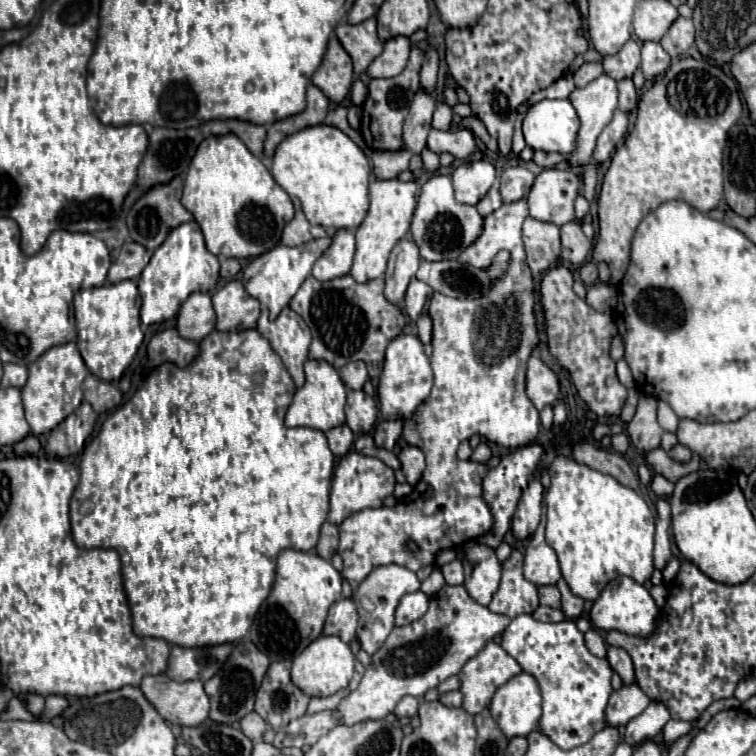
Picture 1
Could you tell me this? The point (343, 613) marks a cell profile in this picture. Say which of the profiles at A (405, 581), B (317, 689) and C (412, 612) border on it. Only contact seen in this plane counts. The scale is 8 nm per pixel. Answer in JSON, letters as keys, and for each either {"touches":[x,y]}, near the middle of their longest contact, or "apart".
{"A":{"touches":[357,615]},"B":{"touches":[337,637]},"C":"apart"}

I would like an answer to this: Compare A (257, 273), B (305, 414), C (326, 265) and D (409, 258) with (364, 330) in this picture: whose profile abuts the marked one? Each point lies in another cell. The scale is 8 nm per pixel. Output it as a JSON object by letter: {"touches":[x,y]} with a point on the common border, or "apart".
{"A":{"touches":[298,289]},"B":{"touches":[325,361]},"C":{"touches":[328,279]},"D":{"touches":[385,296]}}

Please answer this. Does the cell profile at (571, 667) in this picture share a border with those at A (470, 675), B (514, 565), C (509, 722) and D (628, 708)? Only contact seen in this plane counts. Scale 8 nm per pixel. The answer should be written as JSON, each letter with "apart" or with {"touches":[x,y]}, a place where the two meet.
{"A":{"touches":[510,655]},"B":{"touches":[521,613]},"C":{"touches":[540,695]},"D":{"touches":[606,707]}}

